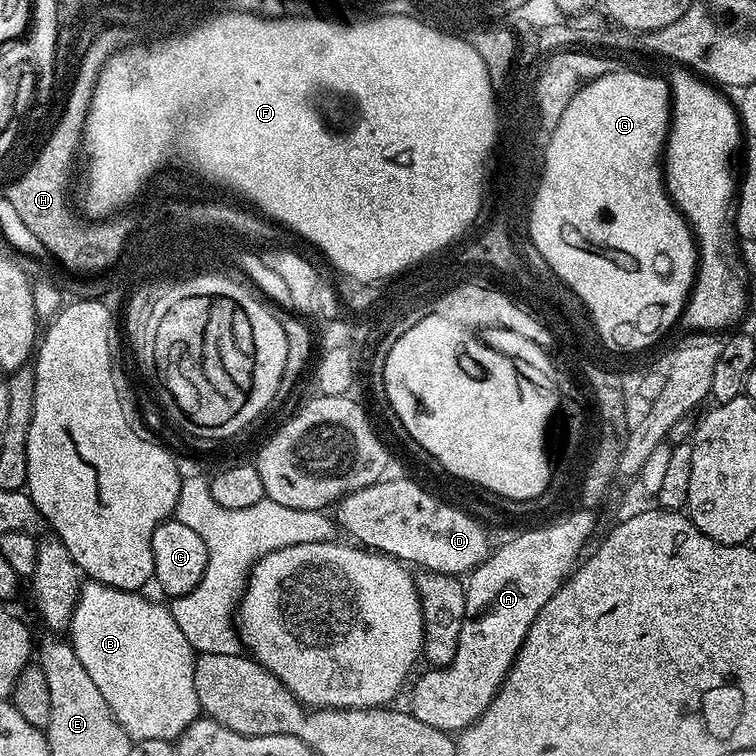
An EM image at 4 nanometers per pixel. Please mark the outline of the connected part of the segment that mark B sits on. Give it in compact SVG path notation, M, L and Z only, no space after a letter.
M88 580L81 583L80 593L77 594L77 604L73 608L72 621L70 623L70 643L72 649L78 654L82 666L86 666L86 674L90 674L90 679L94 681L94 686L98 686L98 691L102 693L102 698L106 698L106 706L114 714L114 718L122 726L122 730L127 734L129 740L149 740L158 738L159 740L175 741L177 736L186 730L190 722L194 722L201 715L200 703L198 702L198 690L194 690L194 666L196 665L197 653L190 646L186 634L178 630L178 622L174 622L171 607L155 604L152 600L147 600L140 592L123 592L117 588L111 588L109 584L100 584L97 580Z

